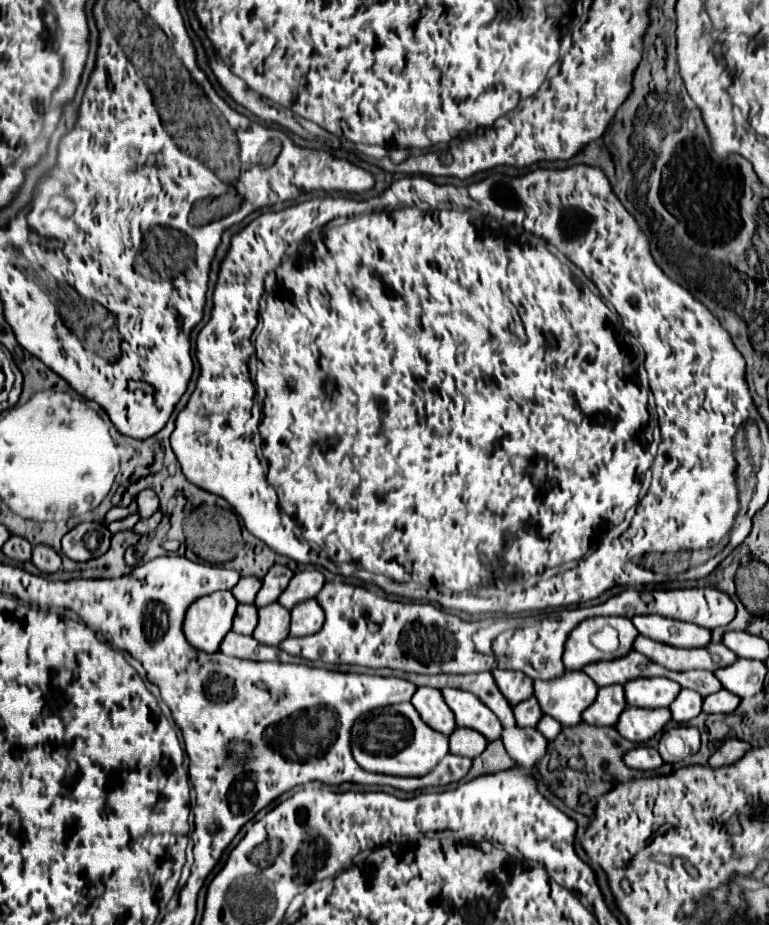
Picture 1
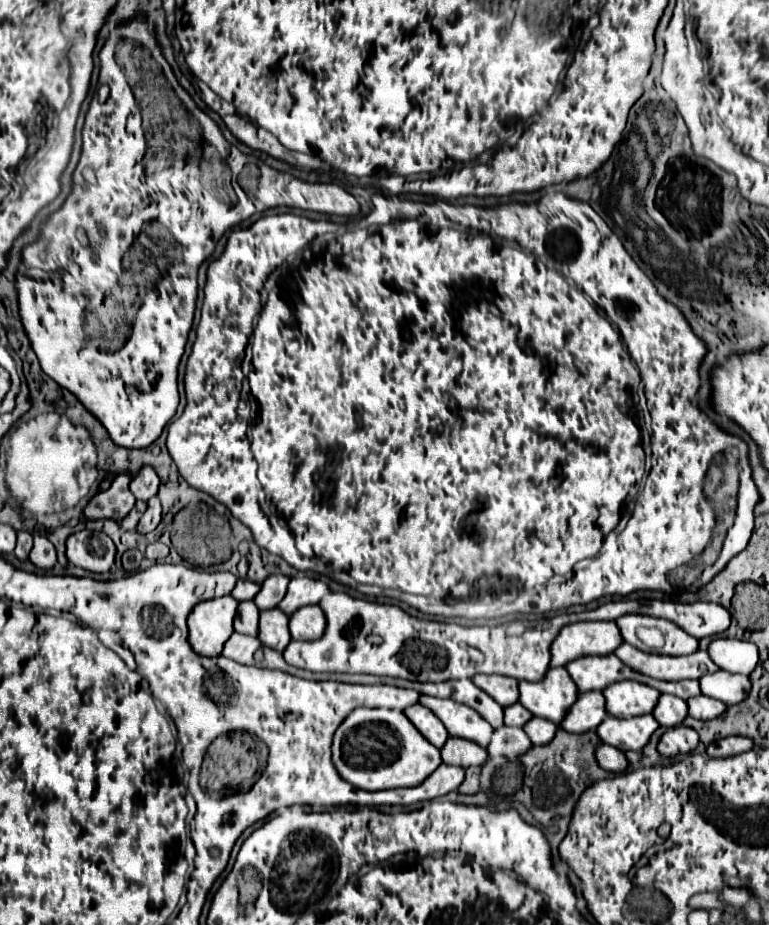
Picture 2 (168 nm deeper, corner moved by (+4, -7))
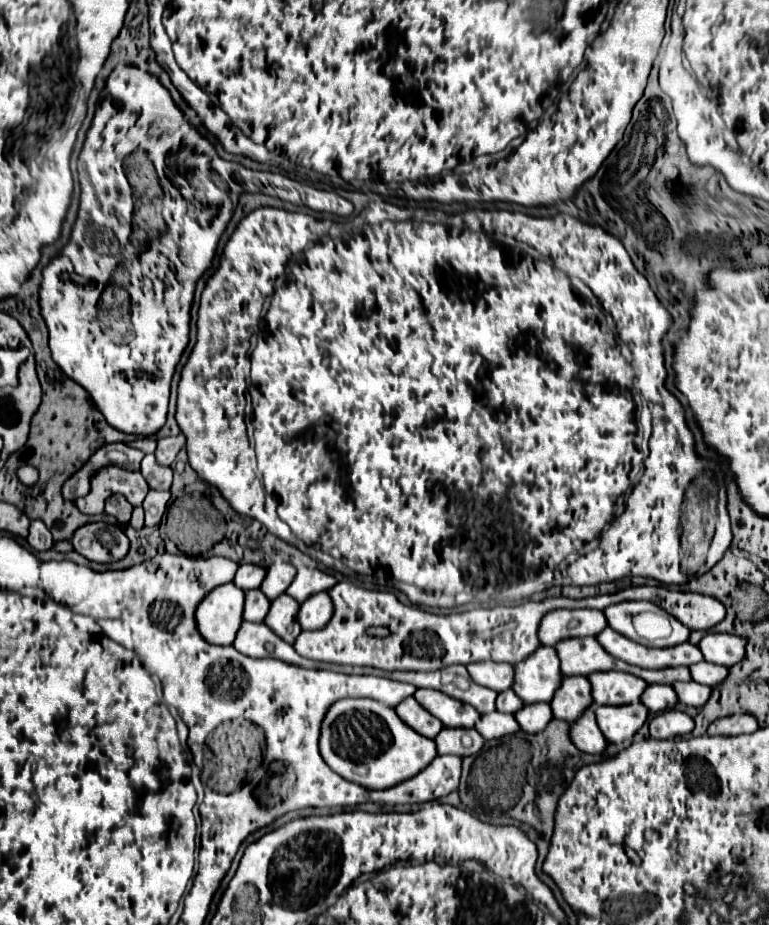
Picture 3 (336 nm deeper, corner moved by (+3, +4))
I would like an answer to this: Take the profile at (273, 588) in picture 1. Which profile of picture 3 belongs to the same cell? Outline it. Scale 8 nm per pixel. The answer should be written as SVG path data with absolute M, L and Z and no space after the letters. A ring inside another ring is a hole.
M285 562L271 564L267 568L267 576L261 584L261 592L269 600L275 600L279 594L285 592L285 588L293 582L293 578L295 578L295 566L293 564L285 564Z

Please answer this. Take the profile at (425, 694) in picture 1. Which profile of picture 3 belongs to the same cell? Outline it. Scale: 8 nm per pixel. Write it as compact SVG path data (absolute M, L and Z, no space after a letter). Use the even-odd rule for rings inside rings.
M409 696L401 704L397 704L395 712L401 716L401 720L405 724L409 724L415 732L419 732L427 738L435 738L443 730L441 720L431 716L431 712L427 712L413 696Z

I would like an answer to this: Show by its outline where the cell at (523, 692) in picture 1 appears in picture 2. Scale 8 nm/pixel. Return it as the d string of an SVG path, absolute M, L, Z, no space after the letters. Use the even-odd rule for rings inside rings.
M474 675L474 685L486 691L502 707L514 705L518 701L518 681L504 675Z

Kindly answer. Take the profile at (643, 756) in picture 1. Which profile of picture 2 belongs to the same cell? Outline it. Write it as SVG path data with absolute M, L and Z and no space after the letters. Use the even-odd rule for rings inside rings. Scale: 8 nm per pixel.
M598 745L598 749L594 751L596 759L598 759L598 765L606 771L612 771L612 773L622 773L626 767L628 767L628 761L624 757L622 751L618 751L616 747L610 747L610 745Z

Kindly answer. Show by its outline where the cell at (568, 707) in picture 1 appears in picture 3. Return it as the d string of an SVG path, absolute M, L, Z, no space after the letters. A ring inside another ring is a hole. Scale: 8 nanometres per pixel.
M543 646L539 652L533 652L523 664L515 666L513 690L525 704L549 702L555 696L561 680L563 672L559 668L557 650Z

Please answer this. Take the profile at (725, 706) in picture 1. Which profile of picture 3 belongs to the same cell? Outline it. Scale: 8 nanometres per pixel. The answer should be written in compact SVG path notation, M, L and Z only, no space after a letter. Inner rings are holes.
M679 682L679 684L673 684L677 696L679 696L679 702L687 704L687 706L703 706L707 704L707 700L711 698L711 688L709 686L703 686L703 684L697 684L697 682Z

